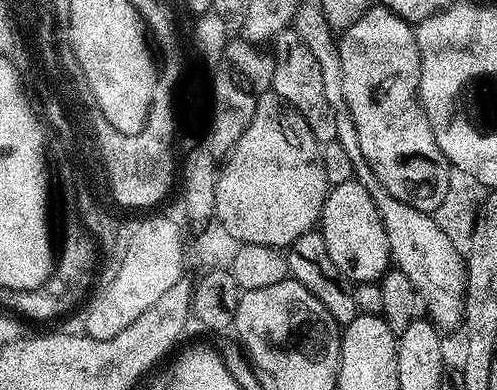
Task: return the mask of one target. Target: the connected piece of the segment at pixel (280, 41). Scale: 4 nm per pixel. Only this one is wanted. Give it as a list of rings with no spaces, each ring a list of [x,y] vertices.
[[[286,29],[275,36],[275,61],[272,91],[283,97],[307,121],[311,133],[315,133],[317,142],[324,145],[336,140],[335,114],[323,91],[323,78],[315,55],[311,53],[299,33],[294,29]]]

